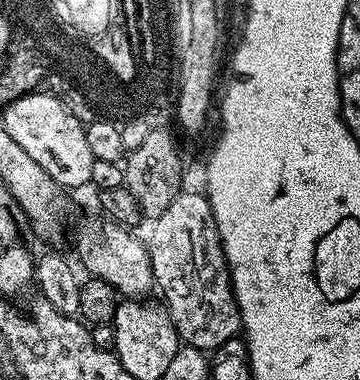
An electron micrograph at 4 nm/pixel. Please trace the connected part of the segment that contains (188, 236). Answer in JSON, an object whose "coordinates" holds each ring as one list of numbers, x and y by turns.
{"coordinates":[[180,197,176,205,172,205,172,209,169,209,169,213,163,214,165,217,149,225,149,237,147,236,147,248,156,288,159,293,161,289,162,295,165,296,163,305,169,311,178,338,184,344,196,349,215,350,223,343,227,343,227,339,238,336,242,328,219,231,215,227,213,213,209,211,209,201,202,200,200,197]]}

